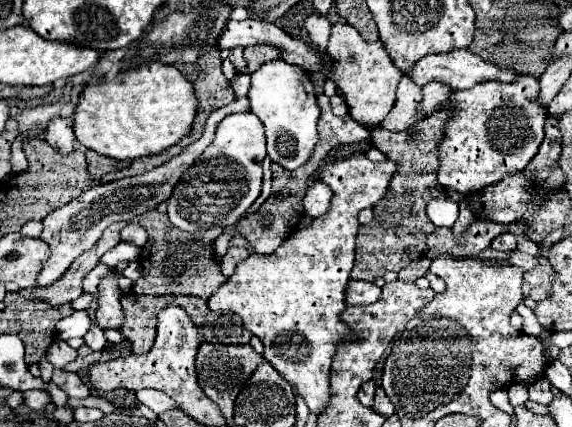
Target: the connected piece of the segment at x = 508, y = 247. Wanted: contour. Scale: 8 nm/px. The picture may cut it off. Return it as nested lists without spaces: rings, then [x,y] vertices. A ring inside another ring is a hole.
[[[501,233],[499,237],[495,237],[491,241],[491,249],[495,251],[503,251],[503,253],[511,253],[517,249],[517,241],[515,241],[515,235],[513,233]]]

